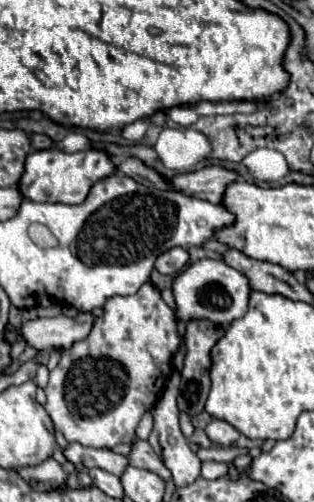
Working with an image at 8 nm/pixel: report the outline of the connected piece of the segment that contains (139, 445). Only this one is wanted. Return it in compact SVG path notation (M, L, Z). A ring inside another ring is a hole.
M134 439L134 449L130 453L130 465L146 469L146 471L154 471L164 483L172 481L170 469L162 463L162 459L158 459L158 455L154 455L154 451L152 451L148 441Z

